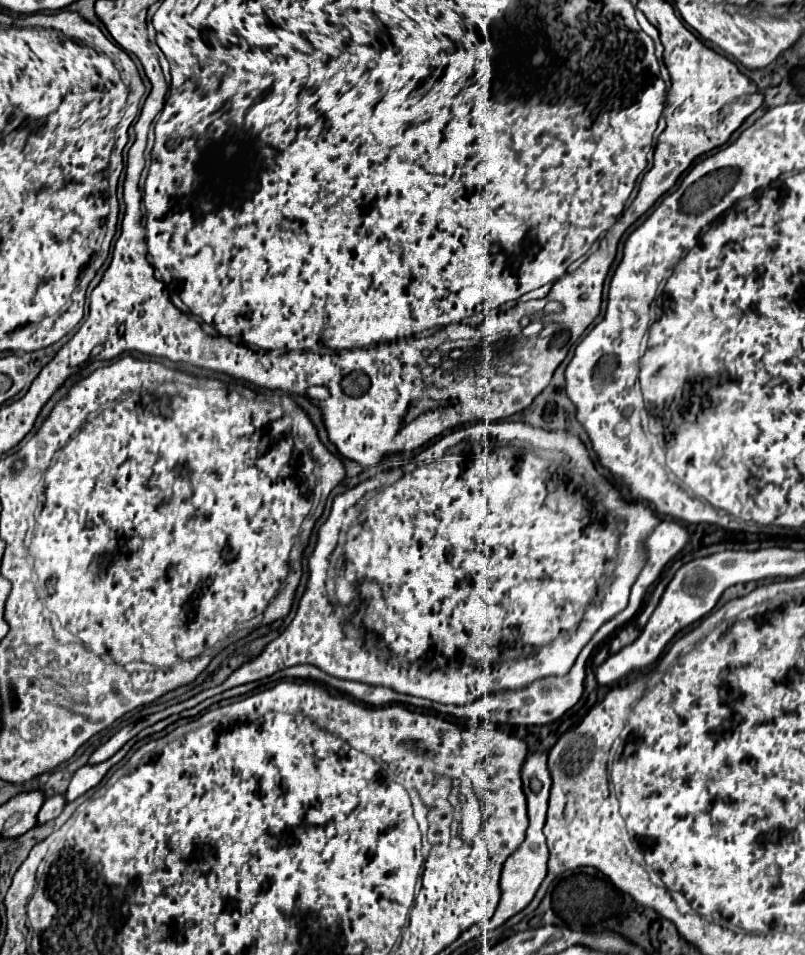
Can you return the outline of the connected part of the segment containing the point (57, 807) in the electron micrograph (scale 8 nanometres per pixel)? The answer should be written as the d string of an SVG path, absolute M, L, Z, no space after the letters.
M56 794L50 800L44 802L44 806L40 808L38 816L36 816L36 824L46 824L50 820L54 820L64 808L64 794Z

